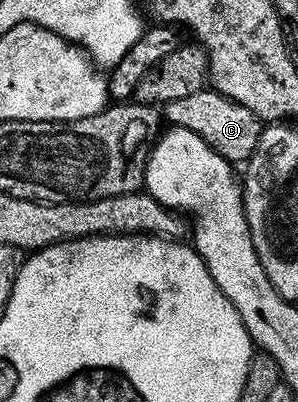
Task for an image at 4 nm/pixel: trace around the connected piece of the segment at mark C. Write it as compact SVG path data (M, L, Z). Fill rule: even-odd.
M211 87L198 90L194 95L186 95L183 99L174 99L162 107L162 117L168 120L169 126L194 131L214 152L222 155L229 163L247 162L260 138L262 122L249 109L242 107L237 101L231 101Z

